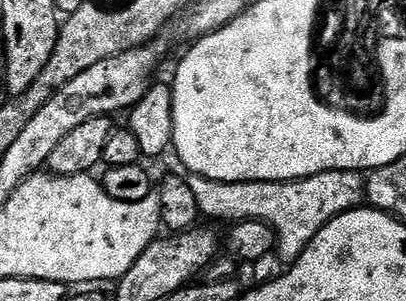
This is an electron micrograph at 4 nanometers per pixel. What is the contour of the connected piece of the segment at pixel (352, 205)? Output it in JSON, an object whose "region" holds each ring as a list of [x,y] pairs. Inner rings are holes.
{"region":[[[324,171],[309,179],[287,183],[228,183],[204,180],[203,211],[213,219],[263,221],[277,232],[276,254],[291,265],[307,245],[337,215],[356,211],[365,198],[366,176],[359,171]]]}

